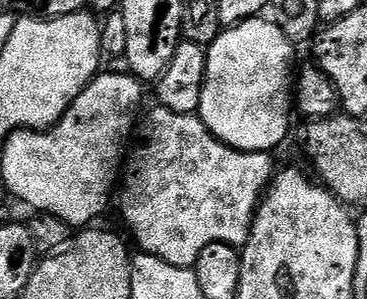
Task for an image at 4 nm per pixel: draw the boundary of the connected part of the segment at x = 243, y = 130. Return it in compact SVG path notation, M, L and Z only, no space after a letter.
M265 18L243 20L227 27L208 45L206 54L206 81L197 115L214 137L241 152L273 153L290 132L292 112L292 72L295 45L279 28Z

